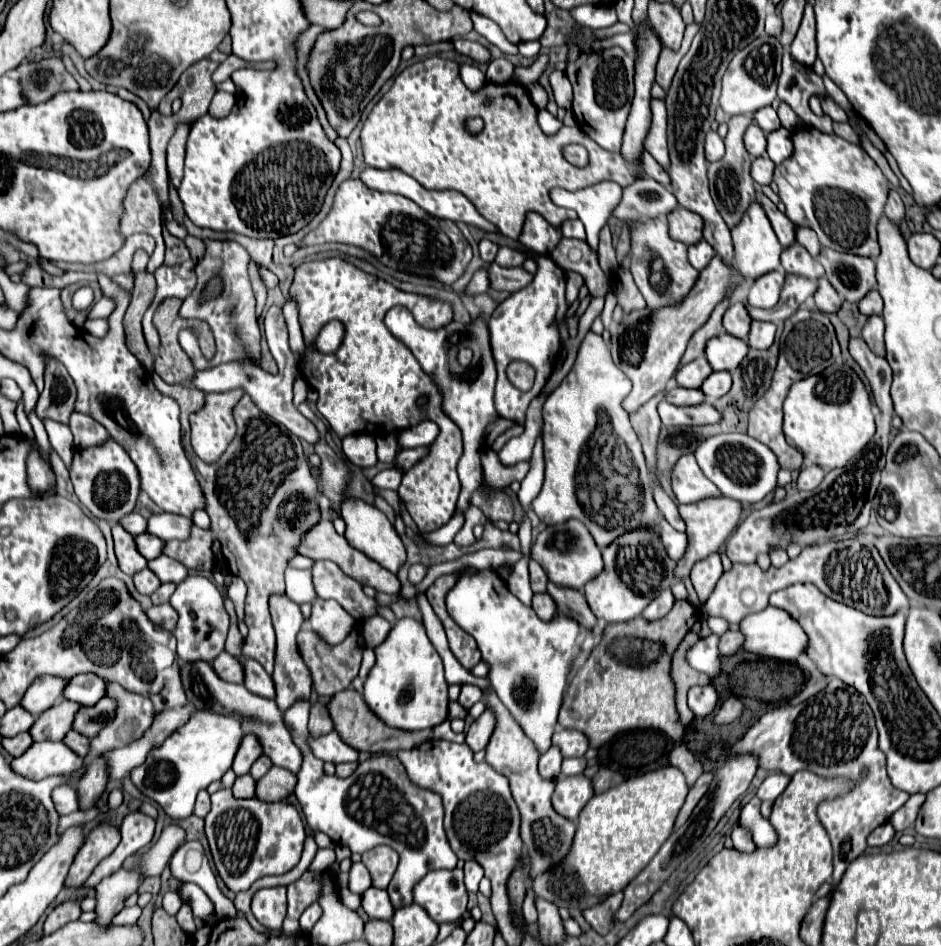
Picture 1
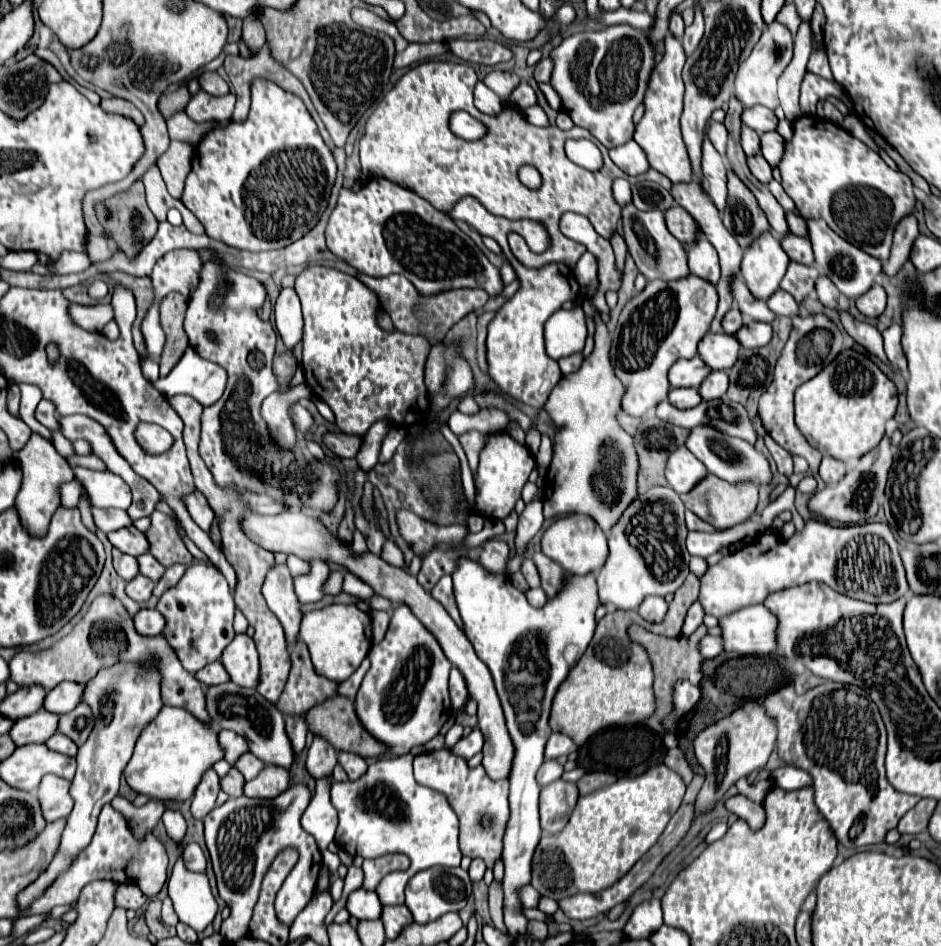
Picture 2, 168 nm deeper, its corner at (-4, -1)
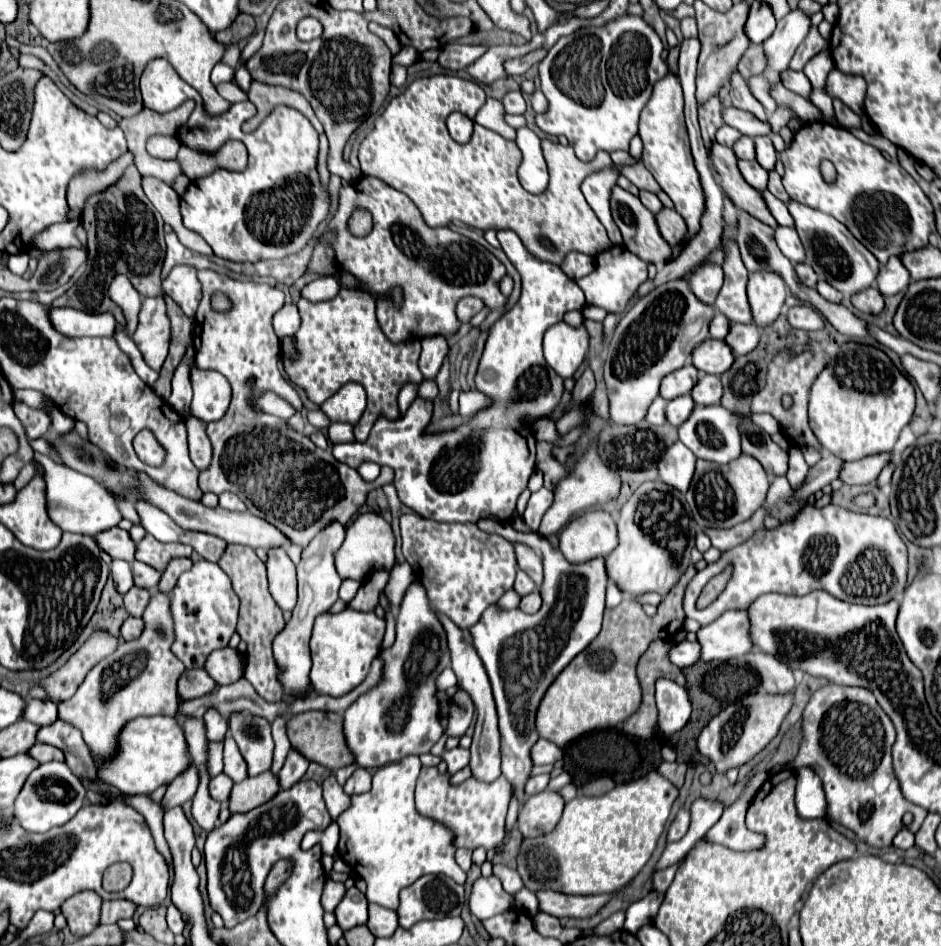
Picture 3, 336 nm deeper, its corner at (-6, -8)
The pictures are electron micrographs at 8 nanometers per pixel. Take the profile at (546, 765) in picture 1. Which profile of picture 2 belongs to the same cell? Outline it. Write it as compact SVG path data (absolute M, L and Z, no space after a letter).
M549 759L541 765L541 769L537 773L537 781L541 787L545 787L545 785L561 779L561 775L563 775L563 765L557 759Z

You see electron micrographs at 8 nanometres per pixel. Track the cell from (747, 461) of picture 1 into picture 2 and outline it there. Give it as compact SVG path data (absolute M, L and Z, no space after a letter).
M713 427L691 429L691 435L687 437L687 447L695 457L699 457L699 461L703 461L703 465L707 467L707 471L711 475L715 475L727 483L735 485L735 483L751 481L751 483L757 483L761 487L761 485L771 485L771 481L773 481L769 461L765 459L763 453L759 453L751 443L737 439L737 437L723 435L723 433L715 431Z

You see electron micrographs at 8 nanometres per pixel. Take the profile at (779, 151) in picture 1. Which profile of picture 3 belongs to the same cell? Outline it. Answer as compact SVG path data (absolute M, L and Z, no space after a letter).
M757 136L757 138L753 138L753 142L755 142L755 152L757 152L757 162L765 170L773 170L775 160L777 160L777 152L771 144L771 138L769 136Z

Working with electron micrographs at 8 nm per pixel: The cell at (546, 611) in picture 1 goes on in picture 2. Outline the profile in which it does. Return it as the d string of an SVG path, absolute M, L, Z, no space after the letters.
M529 589L529 591L527 591L527 599L529 599L529 603L531 603L533 607L537 607L537 609L547 603L547 597L545 597L545 591L543 591L543 589Z

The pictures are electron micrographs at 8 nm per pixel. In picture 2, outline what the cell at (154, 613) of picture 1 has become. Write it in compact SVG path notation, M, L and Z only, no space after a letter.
M141 609L141 613L135 615L135 625L137 633L145 635L157 635L165 629L165 617L157 609Z

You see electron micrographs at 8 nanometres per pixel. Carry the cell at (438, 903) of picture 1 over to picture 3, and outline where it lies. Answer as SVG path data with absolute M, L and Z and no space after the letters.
M443 874L423 876L401 890L397 920L401 928L411 928L419 920L459 916L465 904L463 886Z

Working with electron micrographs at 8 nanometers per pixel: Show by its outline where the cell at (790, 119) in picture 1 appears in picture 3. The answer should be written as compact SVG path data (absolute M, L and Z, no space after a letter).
M777 108L777 112L769 118L771 124L771 134L779 134L779 130L789 122L789 118L795 118L795 114L787 108Z

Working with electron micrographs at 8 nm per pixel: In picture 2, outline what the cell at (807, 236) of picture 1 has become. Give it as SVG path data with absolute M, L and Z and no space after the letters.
M787 213L787 225L789 225L789 231L793 235L799 235L799 237L807 237L809 235L807 221L803 217L799 217L797 213Z

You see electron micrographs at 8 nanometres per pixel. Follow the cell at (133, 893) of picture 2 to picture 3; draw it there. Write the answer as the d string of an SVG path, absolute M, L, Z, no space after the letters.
M113 900L113 902L103 902L101 906L101 924L113 924L119 918L131 918L137 906L133 906L127 900Z

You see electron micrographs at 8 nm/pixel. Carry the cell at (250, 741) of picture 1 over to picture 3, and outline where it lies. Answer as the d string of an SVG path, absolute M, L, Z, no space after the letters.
M209 708L203 716L205 722L205 730L207 730L207 738L209 740L223 740L225 732L227 732L227 718L221 716L215 708Z

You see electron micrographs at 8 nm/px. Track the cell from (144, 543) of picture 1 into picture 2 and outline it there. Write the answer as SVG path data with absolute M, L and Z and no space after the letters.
M137 527L119 529L117 533L109 533L107 537L113 543L113 547L121 549L127 555L139 557L143 553L149 553L149 541L147 541L145 533L141 533Z

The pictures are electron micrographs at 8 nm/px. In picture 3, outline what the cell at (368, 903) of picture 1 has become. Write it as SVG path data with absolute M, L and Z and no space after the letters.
M355 886L347 890L347 894L343 896L343 900L339 902L339 906L335 908L335 918L337 918L337 926L341 930L349 930L353 926L365 924L367 922L367 898L365 894L361 894Z

